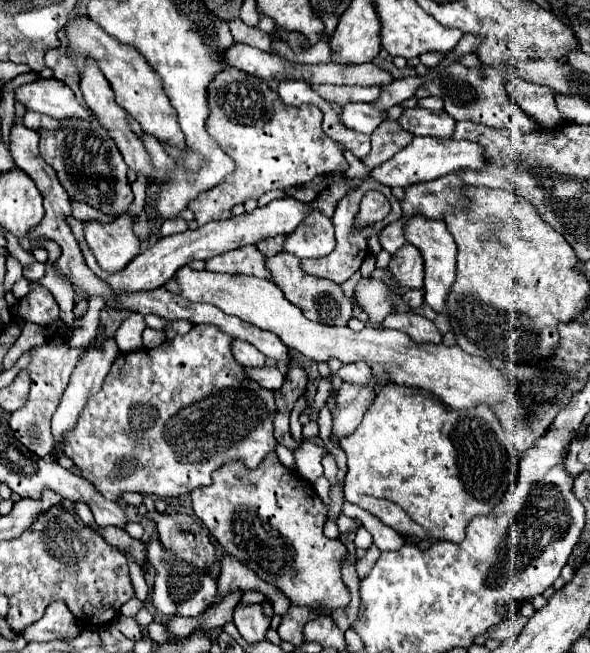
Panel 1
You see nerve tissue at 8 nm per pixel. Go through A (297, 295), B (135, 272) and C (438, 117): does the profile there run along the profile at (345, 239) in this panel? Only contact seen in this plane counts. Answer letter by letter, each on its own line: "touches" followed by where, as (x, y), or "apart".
A: touches (316, 276)
B: touches (339, 202)
C: apart

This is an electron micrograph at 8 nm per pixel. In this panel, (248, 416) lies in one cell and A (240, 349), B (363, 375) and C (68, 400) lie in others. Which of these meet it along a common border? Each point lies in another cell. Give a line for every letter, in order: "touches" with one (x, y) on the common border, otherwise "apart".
A: touches (234, 357)
B: apart
C: touches (85, 402)

